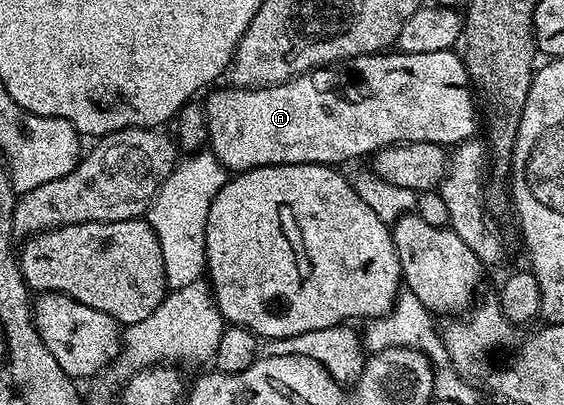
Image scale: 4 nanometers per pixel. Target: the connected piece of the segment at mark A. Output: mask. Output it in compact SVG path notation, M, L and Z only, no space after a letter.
M396 49L391 53L360 55L341 62L335 69L321 67L273 87L225 85L206 99L207 142L220 164L232 173L283 163L341 165L363 155L371 157L380 148L395 147L397 143L455 145L473 138L478 131L478 107L476 111L473 92L464 88L469 83L463 58L455 50L406 53Z

